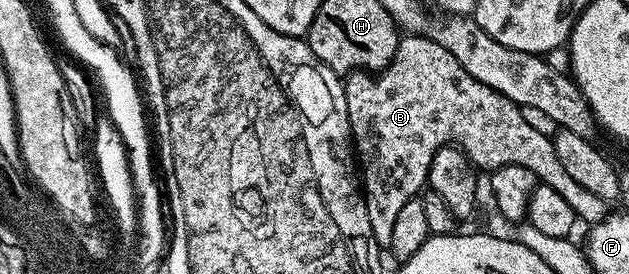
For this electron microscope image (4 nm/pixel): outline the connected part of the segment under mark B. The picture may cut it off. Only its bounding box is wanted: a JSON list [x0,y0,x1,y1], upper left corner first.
[342,33,609,248]

